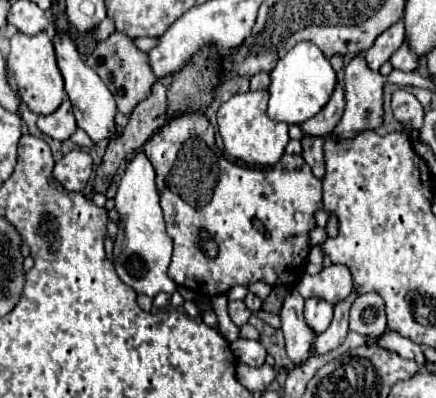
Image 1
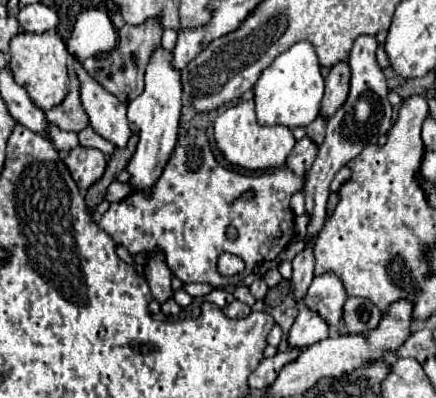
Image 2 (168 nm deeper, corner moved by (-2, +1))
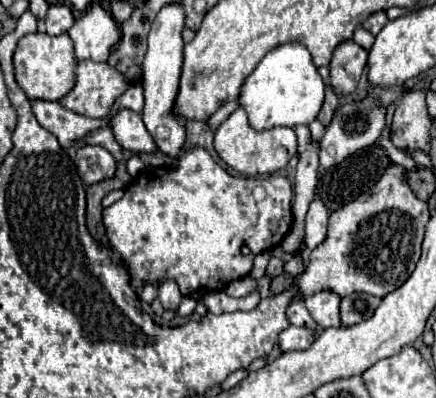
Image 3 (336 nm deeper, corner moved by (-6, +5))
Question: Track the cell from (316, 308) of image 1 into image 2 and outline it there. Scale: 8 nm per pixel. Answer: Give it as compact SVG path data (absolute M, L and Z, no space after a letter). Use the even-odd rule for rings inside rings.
M302 309L294 321L294 325L288 331L288 347L290 349L304 349L310 347L322 339L328 337L328 325L326 321L310 311L310 309Z

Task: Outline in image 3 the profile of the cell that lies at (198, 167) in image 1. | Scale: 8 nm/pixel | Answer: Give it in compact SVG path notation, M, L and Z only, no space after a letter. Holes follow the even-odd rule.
M192 147L192 149L186 149L182 151L182 155L178 157L178 167L146 167L136 179L132 179L132 183L124 189L124 197L120 201L116 201L114 205L110 205L108 209L104 209L104 215L102 215L102 221L104 221L104 227L106 227L106 235L108 235L108 243L118 251L118 255L122 257L130 277L132 277L132 285L136 289L140 289L144 283L154 283L158 285L160 279L164 277L172 277L182 295L190 295L194 291L222 291L228 287L230 281L234 279L242 279L246 277L250 271L252 271L252 261L258 253L262 251L272 251L274 247L278 247L284 237L288 235L290 231L290 225L292 225L292 195L294 195L294 189L292 189L292 183L288 181L288 177L284 177L282 173L274 173L274 175L268 175L268 177L234 177L230 175L228 171L224 171L218 163L214 163L212 155L204 149L204 147ZM242 247L248 247L250 253L248 255L242 255Z

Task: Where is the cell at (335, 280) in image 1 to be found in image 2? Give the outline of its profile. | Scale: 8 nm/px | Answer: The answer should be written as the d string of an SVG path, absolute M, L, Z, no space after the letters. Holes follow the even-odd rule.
M324 273L314 277L314 281L310 283L304 297L304 305L320 313L320 317L324 317L324 321L328 321L328 325L334 327L342 319L342 307L346 299L348 295L344 291L342 281L336 275Z

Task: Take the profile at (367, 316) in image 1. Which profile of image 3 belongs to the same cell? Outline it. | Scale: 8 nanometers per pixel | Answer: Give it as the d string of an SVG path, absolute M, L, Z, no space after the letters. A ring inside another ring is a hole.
M352 293L348 297L342 299L340 305L340 317L342 317L342 325L354 325L360 323L368 317L374 315L376 307L380 305L380 299L368 293Z

